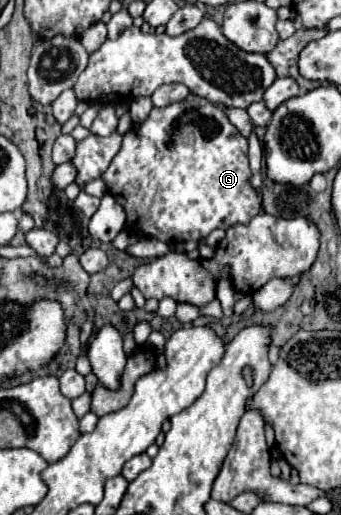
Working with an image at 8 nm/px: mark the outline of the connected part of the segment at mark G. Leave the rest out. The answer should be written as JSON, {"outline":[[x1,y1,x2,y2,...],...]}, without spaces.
{"outline":[[193,93,167,107,153,107,143,123,133,123,123,135,123,145,101,179,127,213,125,231,167,243,201,241,213,229,229,229,237,223,245,225,261,213,261,199,249,181,247,139,227,119,223,107]]}

